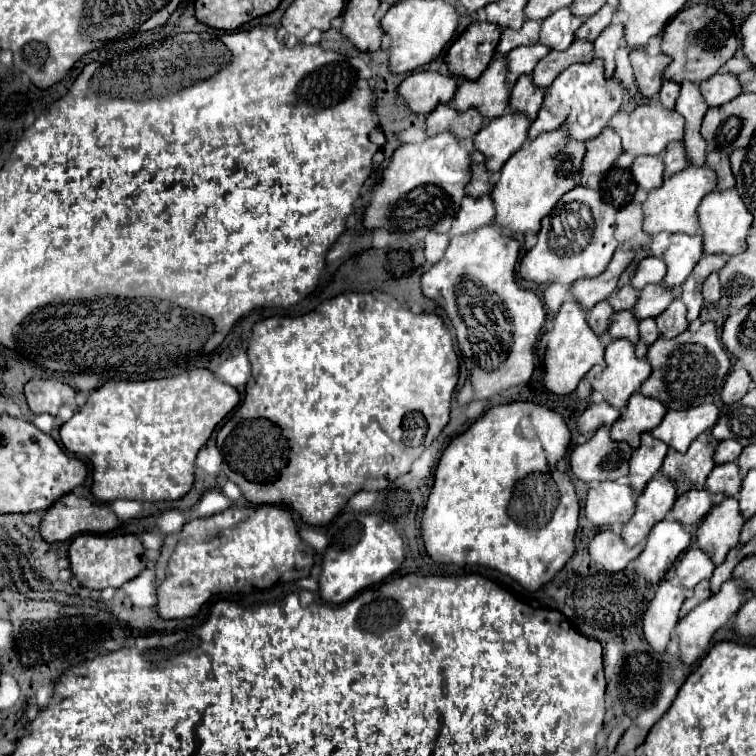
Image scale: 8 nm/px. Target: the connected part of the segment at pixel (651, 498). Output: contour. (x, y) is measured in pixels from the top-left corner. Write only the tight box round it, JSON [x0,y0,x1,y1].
[622,476,676,546]

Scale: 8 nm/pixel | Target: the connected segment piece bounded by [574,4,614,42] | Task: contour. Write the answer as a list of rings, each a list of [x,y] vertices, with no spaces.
[[[612,4],[602,6],[594,16],[586,18],[586,22],[578,28],[578,34],[574,34],[574,38],[584,38],[584,40],[594,42],[600,36],[600,32],[612,22],[612,14],[614,14]]]

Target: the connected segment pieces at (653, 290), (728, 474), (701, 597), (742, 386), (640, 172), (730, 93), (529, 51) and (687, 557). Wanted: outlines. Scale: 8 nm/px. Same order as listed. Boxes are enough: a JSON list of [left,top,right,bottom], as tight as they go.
[[634,284,674,320],[704,462,742,496],[680,582,710,618],[722,368,750,404],[632,156,664,192],[700,72,742,106],[506,44,550,84],[676,546,714,590]]

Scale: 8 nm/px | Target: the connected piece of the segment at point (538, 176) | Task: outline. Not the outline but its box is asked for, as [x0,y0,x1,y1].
[490,128,586,236]

